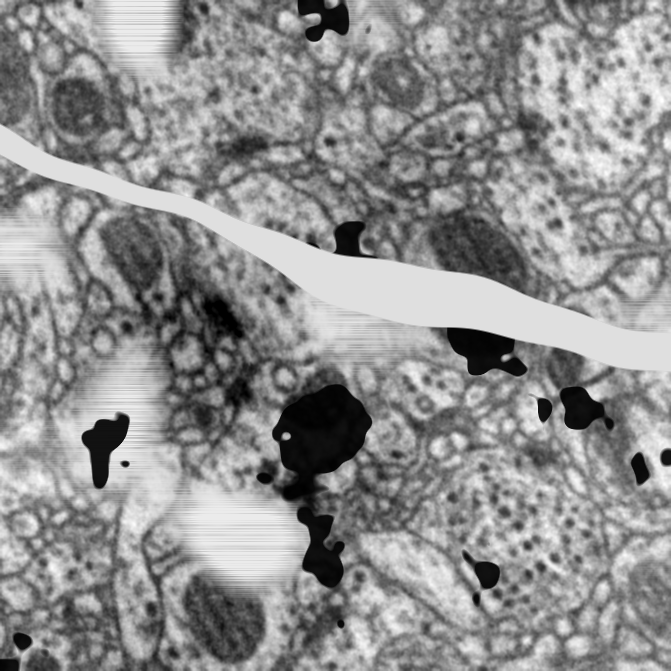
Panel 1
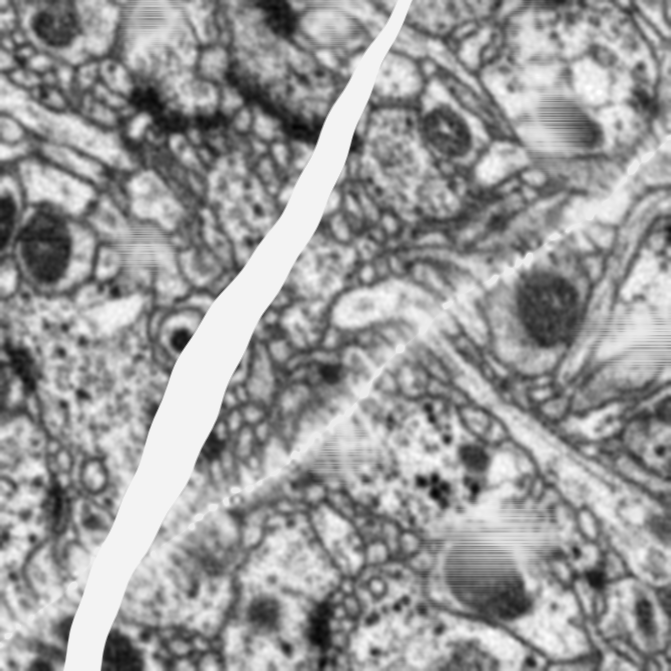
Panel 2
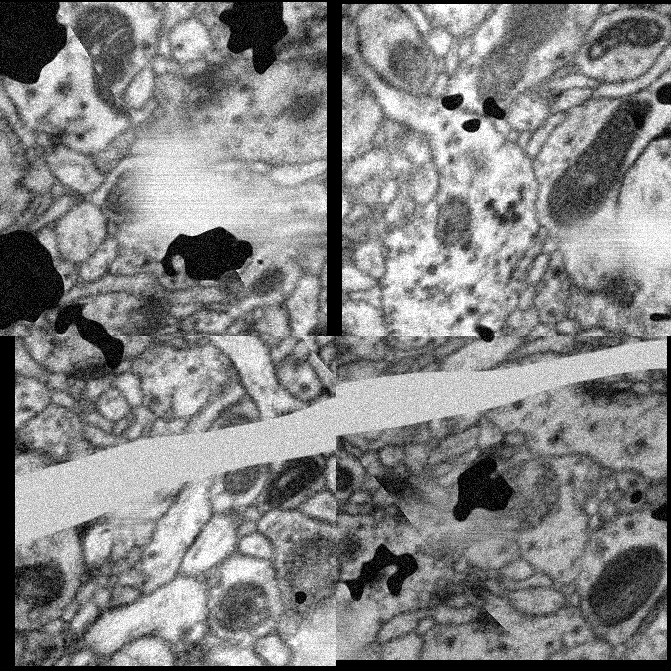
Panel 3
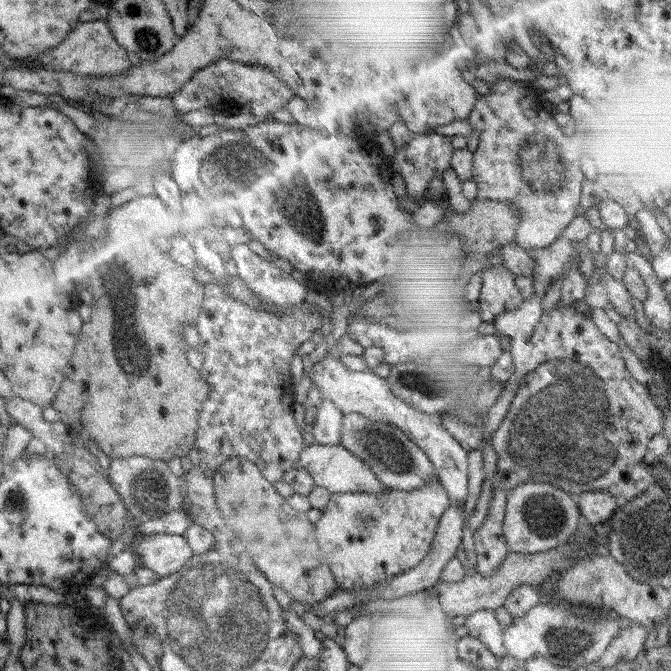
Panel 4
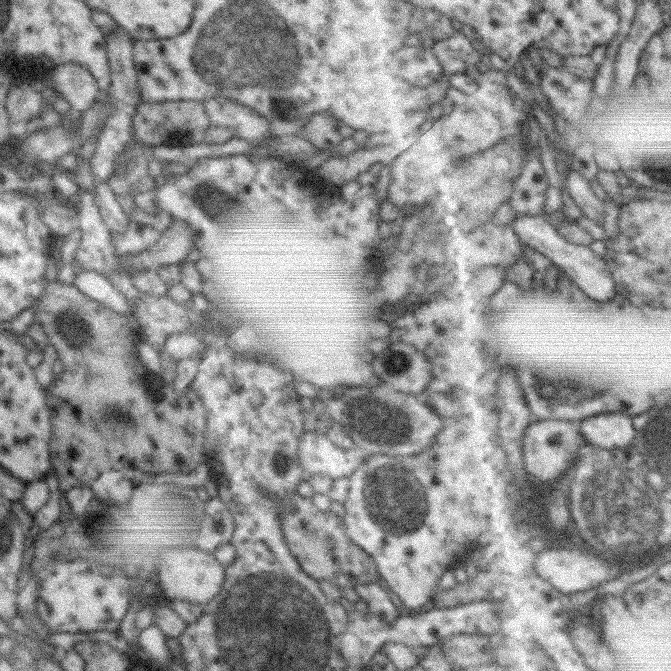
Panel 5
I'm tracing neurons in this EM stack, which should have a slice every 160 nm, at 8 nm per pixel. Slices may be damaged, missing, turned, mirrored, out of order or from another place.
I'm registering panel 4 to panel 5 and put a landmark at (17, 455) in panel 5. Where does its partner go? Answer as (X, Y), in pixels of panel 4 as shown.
(26, 377)

